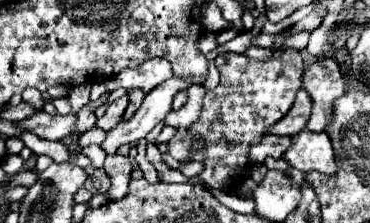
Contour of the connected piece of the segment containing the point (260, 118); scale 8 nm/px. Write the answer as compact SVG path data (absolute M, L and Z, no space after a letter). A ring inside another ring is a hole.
M285 49L283 55L265 61L249 59L237 53L219 53L215 65L221 73L219 85L205 95L205 105L199 121L191 125L193 135L201 137L203 143L203 171L199 173L201 183L207 189L235 193L237 185L247 175L249 147L261 143L267 129L283 119L293 105L295 93L301 89L303 59L295 49Z

